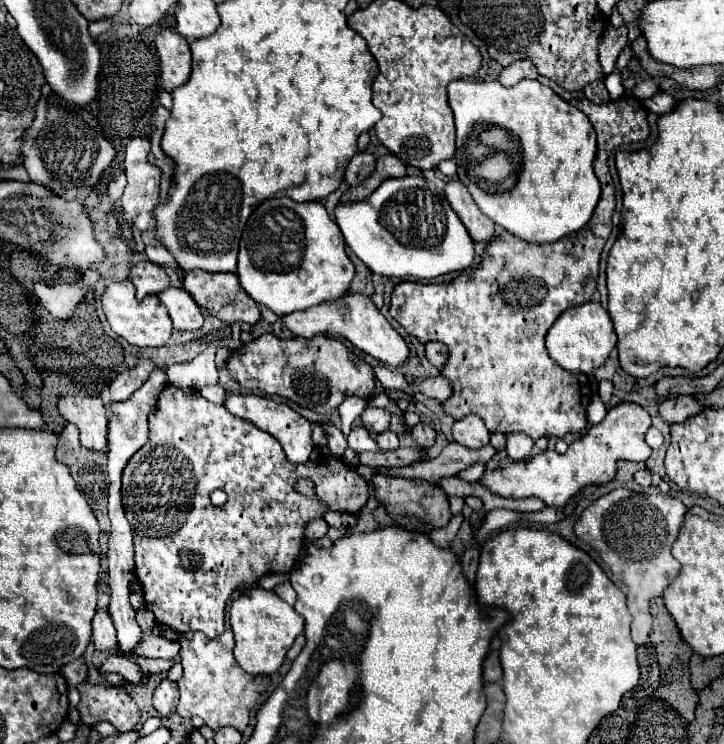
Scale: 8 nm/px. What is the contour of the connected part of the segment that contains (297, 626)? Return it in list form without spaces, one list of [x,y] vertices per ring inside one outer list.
[[[250,588],[240,594],[230,606],[230,626],[234,632],[234,658],[246,674],[276,674],[294,644],[296,636],[304,632],[304,618],[292,606],[280,600],[272,590]]]

